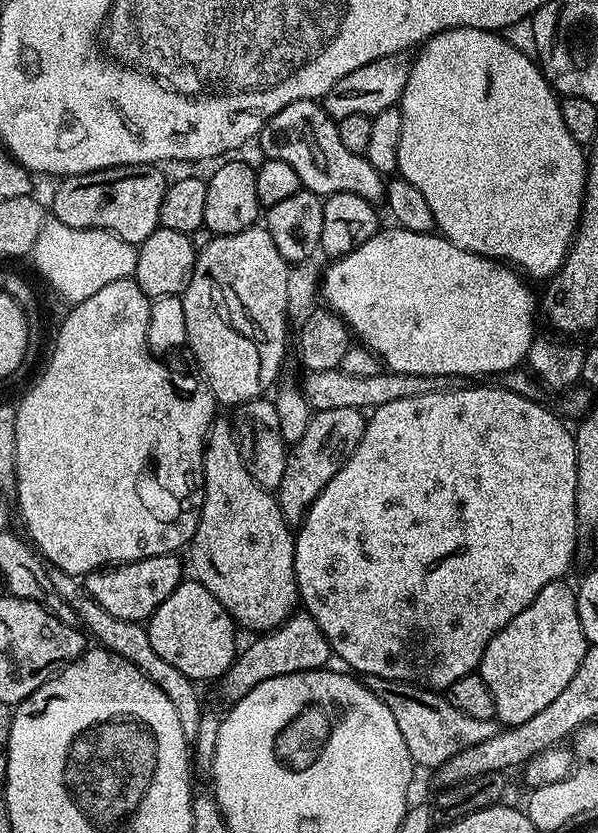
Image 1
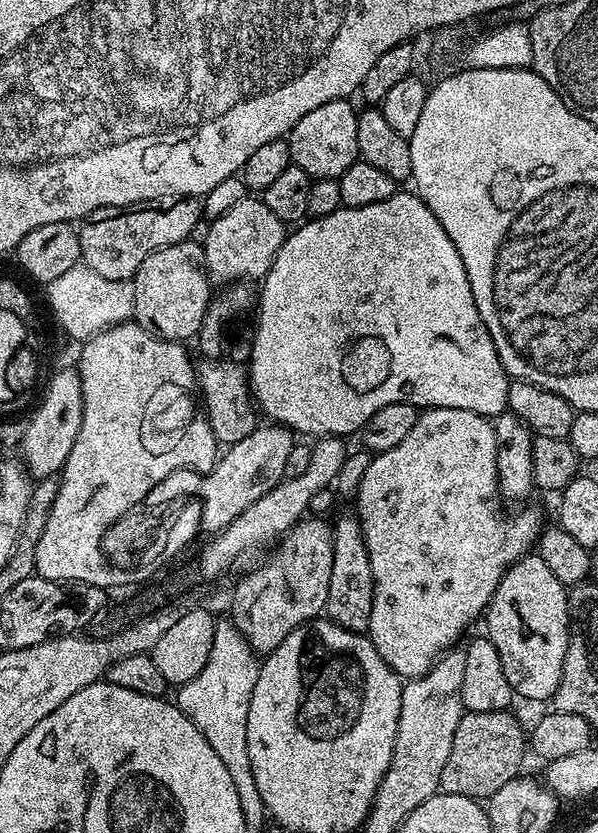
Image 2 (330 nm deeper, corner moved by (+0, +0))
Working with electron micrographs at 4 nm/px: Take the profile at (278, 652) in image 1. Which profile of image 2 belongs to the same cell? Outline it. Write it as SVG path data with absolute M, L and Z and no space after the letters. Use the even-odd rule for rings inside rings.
M355 515L340 516L334 520L333 565L331 567L329 596L325 609L327 619L351 632L367 633L370 626L370 610L374 606L374 578L370 570L370 558L364 546L360 521Z

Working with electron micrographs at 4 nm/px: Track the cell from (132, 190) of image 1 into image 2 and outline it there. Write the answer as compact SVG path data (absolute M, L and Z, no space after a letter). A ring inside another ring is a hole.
M167 196L145 200L142 204L127 204L124 208L106 206L94 210L78 228L83 267L102 274L102 278L131 280L150 254L189 239L194 222L201 219L202 204L195 196Z

